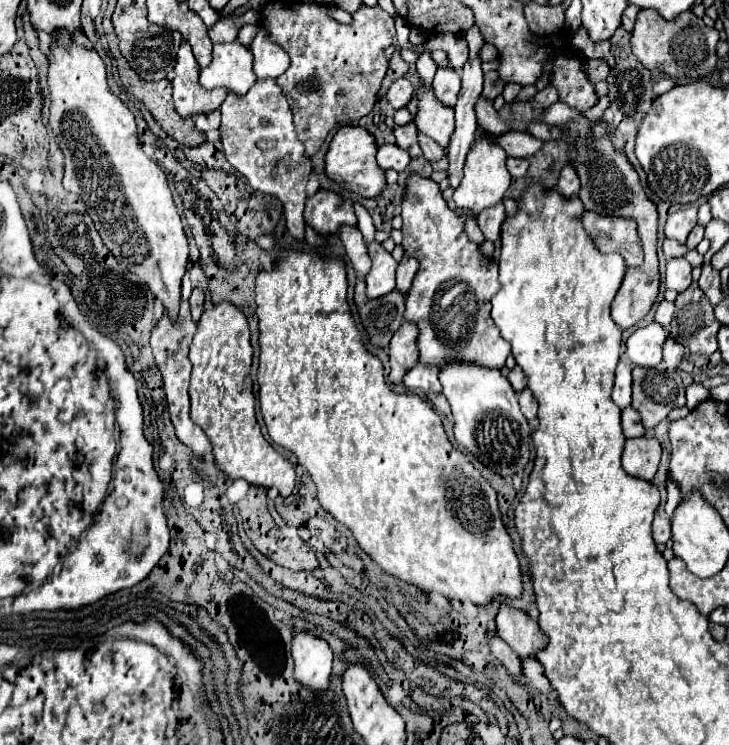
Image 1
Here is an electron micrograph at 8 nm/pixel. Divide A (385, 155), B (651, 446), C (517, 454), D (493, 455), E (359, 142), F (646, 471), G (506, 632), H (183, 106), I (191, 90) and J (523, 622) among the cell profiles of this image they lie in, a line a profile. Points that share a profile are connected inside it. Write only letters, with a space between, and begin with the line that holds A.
A
B F
C D
E
G J
H I

